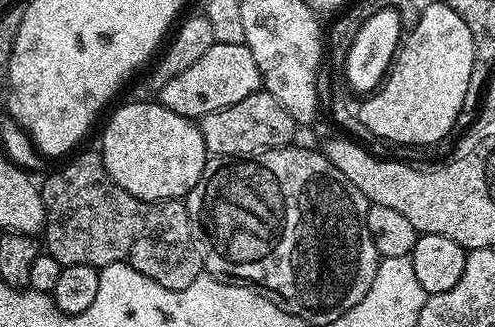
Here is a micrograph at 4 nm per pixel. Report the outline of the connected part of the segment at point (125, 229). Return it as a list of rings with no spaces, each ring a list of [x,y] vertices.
[[[98,150],[82,151],[74,156],[76,159],[72,163],[65,164],[60,171],[53,172],[41,183],[45,209],[45,224],[41,235],[42,238],[47,238],[46,254],[53,256],[62,267],[89,265],[102,269],[110,263],[128,263],[133,269],[137,269],[137,273],[174,291],[193,285],[193,281],[204,274],[203,252],[199,249],[195,230],[189,221],[186,202],[160,199],[158,203],[150,203],[133,197],[133,193],[125,193],[125,189],[121,189],[121,185],[117,185],[109,177]]]

